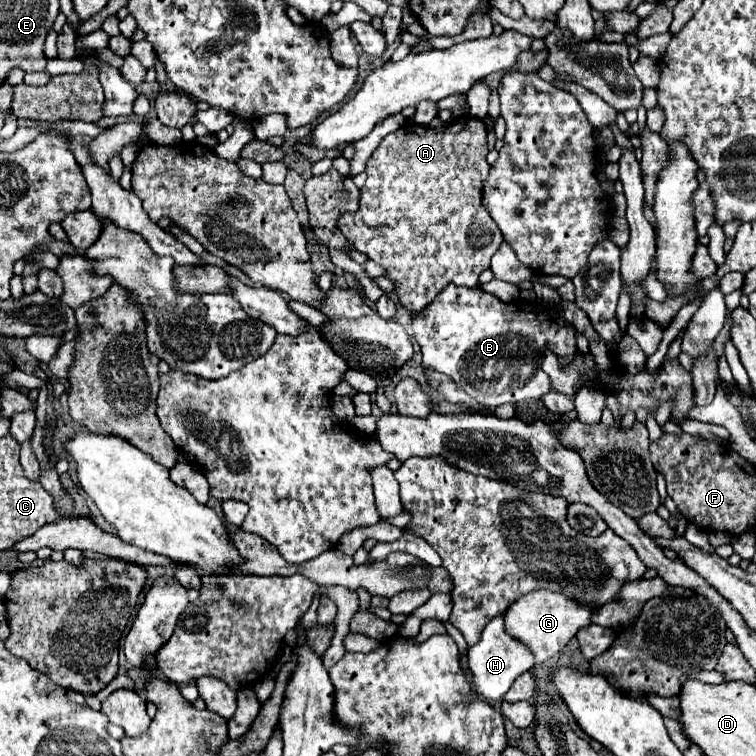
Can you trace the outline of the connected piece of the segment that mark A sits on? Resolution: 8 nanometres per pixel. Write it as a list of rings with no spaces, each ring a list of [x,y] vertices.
[[[461,117],[443,133],[405,123],[395,133],[389,133],[369,157],[359,209],[355,213],[343,213],[337,219],[337,227],[345,235],[349,247],[365,253],[387,271],[387,277],[395,283],[397,299],[405,309],[421,311],[447,283],[477,287],[477,277],[489,269],[491,257],[503,243],[501,231],[481,205],[483,181],[491,169],[487,153],[485,123],[473,117]]]

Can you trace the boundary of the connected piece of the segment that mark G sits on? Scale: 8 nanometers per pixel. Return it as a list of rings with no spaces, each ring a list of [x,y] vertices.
[[[541,589],[541,591],[527,593],[519,601],[515,601],[505,611],[503,619],[505,619],[505,631],[517,641],[521,641],[525,647],[529,647],[535,657],[535,665],[539,665],[551,659],[553,655],[557,655],[575,637],[575,633],[581,627],[591,623],[589,615],[591,615],[589,607],[583,607],[577,601],[569,601],[567,597],[561,597],[561,593]]]

